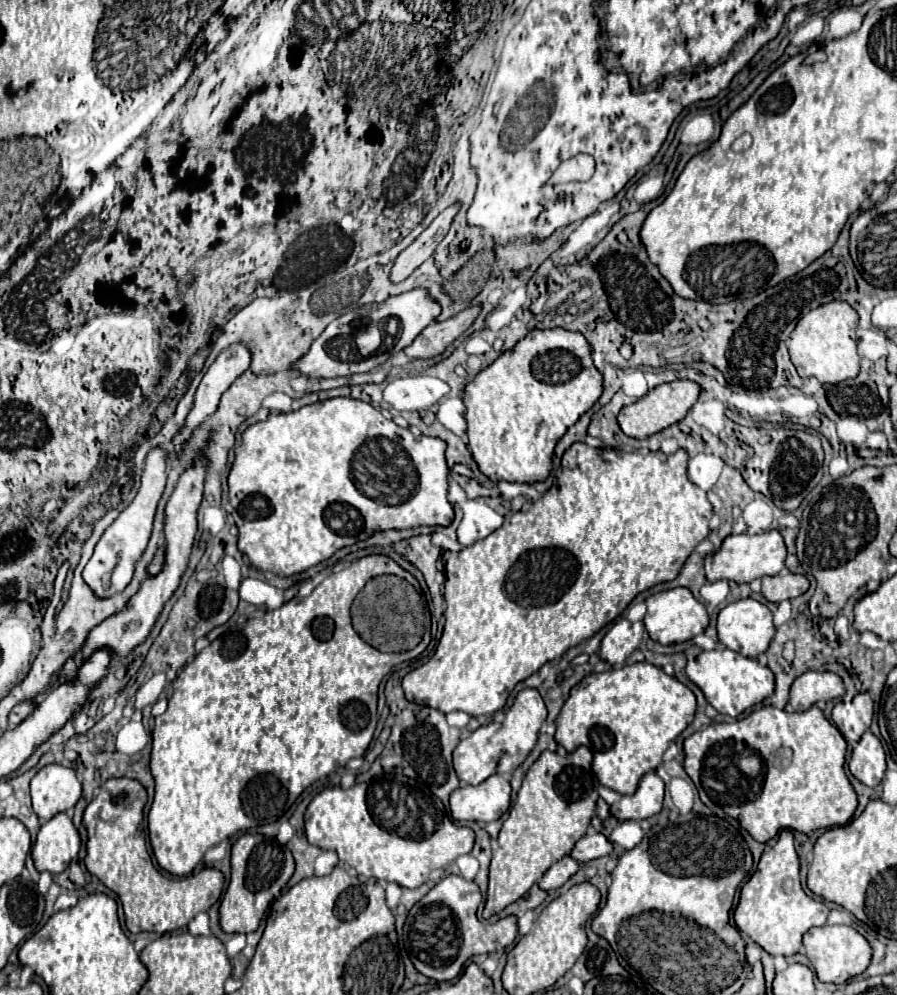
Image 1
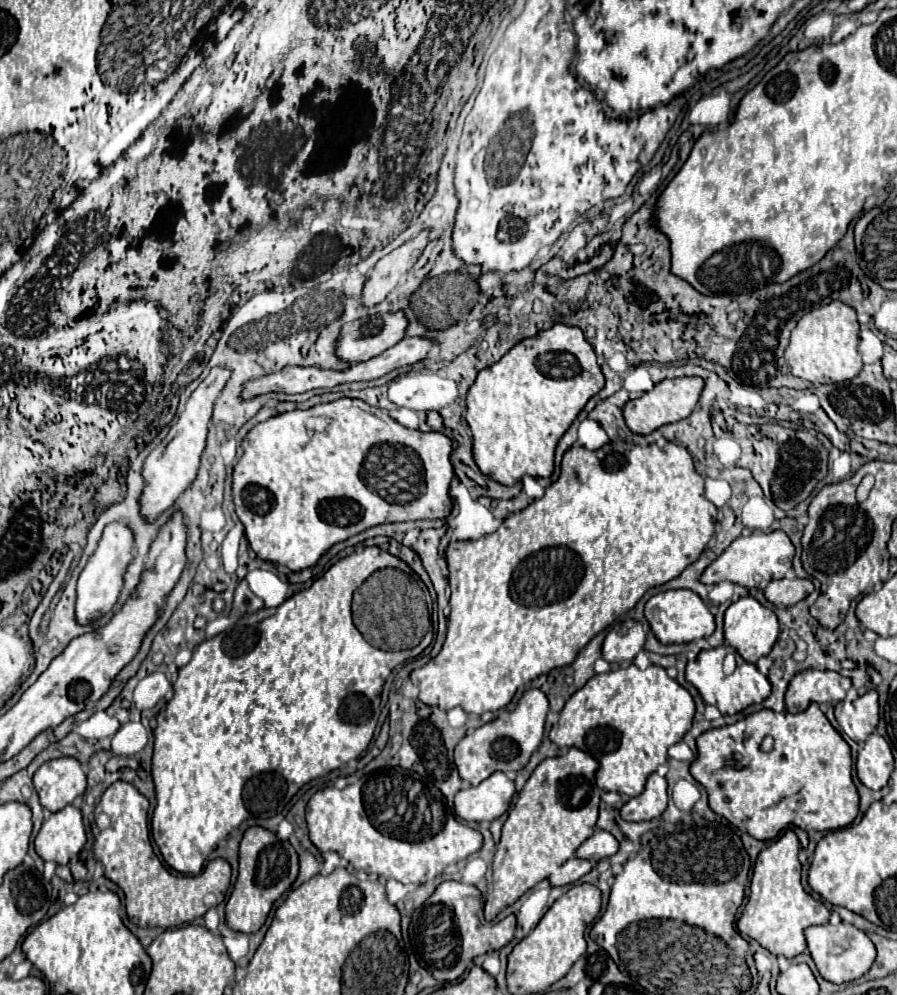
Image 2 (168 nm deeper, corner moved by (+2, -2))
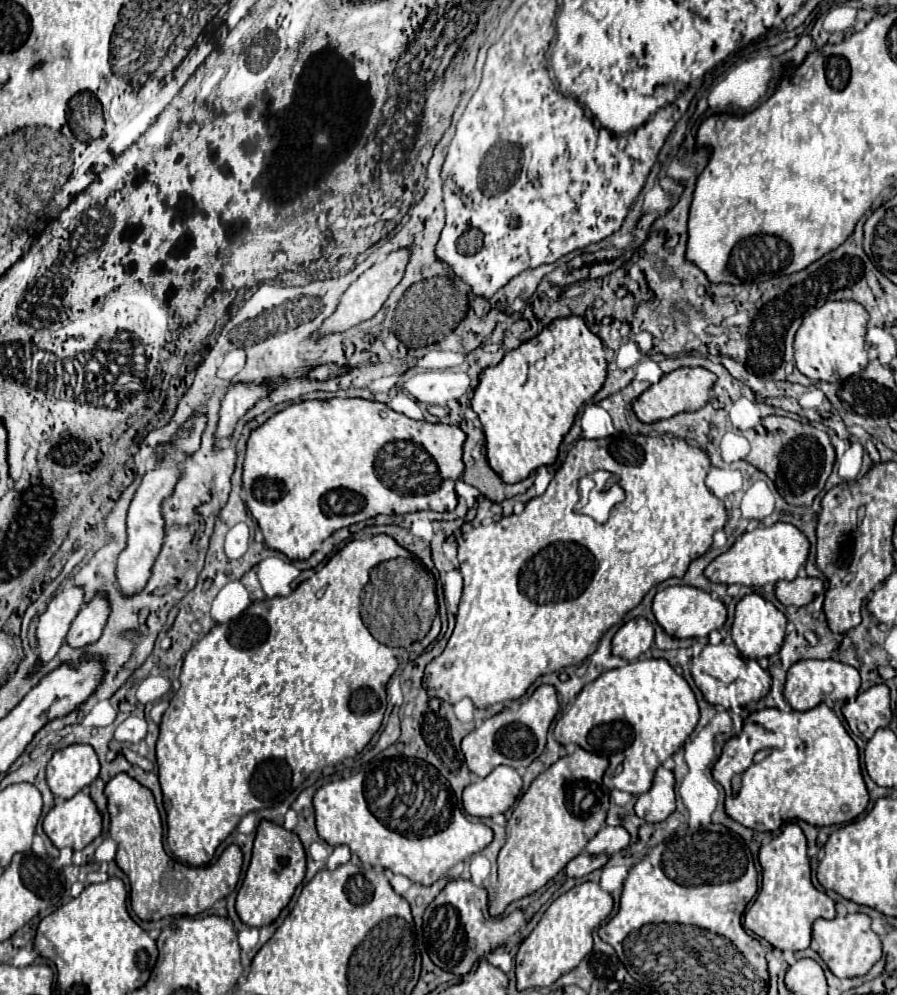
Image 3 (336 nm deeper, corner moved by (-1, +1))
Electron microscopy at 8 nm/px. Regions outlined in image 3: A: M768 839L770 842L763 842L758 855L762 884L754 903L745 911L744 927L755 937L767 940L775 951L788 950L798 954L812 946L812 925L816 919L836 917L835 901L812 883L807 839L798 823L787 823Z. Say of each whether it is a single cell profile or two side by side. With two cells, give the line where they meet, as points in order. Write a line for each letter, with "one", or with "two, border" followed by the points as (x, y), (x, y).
A: one

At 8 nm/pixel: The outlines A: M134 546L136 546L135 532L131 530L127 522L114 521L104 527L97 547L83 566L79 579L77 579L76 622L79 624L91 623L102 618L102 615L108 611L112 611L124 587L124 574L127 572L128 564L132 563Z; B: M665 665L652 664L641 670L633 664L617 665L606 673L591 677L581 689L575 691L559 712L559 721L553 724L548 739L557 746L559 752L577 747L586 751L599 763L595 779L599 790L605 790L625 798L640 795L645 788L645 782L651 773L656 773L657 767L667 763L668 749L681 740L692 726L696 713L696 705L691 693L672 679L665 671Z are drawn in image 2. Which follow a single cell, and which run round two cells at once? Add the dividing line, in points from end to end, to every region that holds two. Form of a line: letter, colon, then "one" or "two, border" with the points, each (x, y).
A: one
B: one

